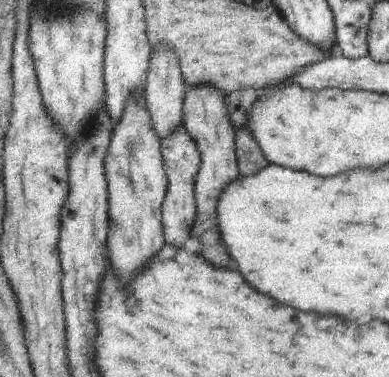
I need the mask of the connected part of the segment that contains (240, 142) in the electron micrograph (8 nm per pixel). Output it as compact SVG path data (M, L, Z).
M247 127L233 129L233 151L235 151L235 161L237 169L241 175L255 175L261 169L269 167L269 161L263 157L257 141L249 133Z

